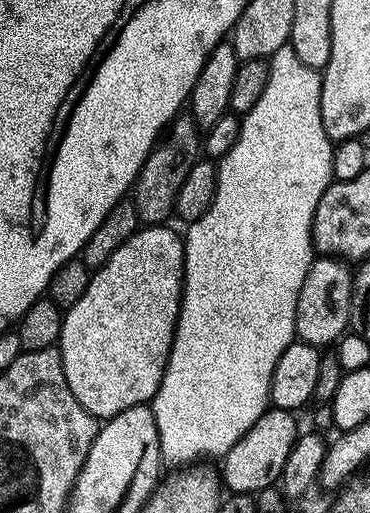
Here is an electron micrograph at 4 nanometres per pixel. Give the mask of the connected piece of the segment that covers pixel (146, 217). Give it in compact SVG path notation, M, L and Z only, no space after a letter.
M181 113L172 120L166 134L153 147L146 157L140 174L137 175L130 191L132 204L138 209L138 217L144 225L164 225L173 217L178 207L180 190L190 169L201 158L200 153L201 128L197 127L191 114Z

